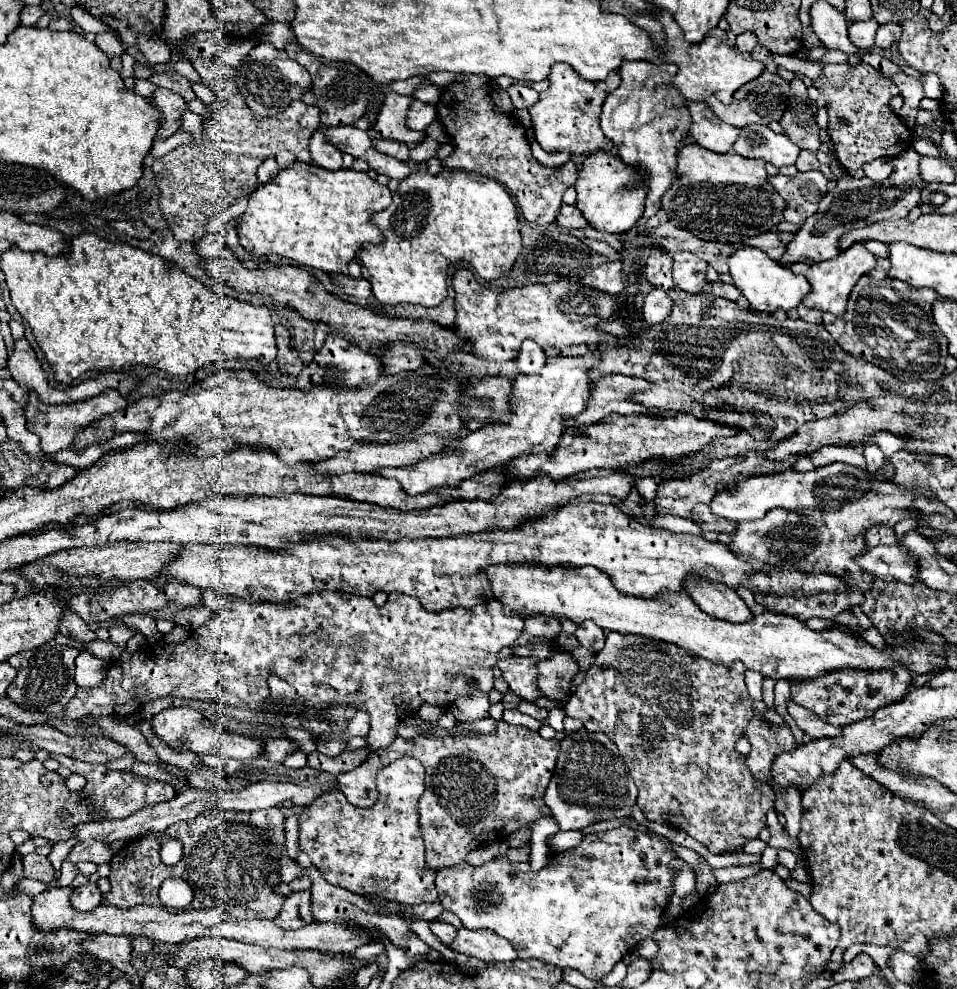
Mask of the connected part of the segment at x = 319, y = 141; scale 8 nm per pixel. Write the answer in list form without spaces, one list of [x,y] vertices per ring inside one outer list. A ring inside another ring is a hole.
[[[318,130],[310,138],[310,154],[312,154],[314,164],[320,168],[326,168],[326,170],[340,170],[342,168],[342,152],[324,140],[322,130]]]

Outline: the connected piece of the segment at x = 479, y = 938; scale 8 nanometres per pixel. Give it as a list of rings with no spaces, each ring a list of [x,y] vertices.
[[[460,928],[448,948],[466,956],[480,958],[484,962],[514,962],[518,958],[510,942],[490,930]]]

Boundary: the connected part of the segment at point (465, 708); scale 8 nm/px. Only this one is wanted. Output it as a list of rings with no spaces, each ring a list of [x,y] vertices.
[[[472,690],[472,694],[468,698],[460,698],[460,702],[456,702],[456,706],[452,706],[452,714],[456,718],[456,722],[474,722],[474,720],[482,720],[488,718],[488,696],[480,694],[480,690]]]

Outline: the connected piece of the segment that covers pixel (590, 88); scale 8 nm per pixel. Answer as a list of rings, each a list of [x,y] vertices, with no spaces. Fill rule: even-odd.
[[[554,64],[548,80],[550,88],[546,92],[540,92],[540,100],[528,108],[538,144],[546,152],[568,150],[570,154],[592,154],[596,150],[612,150],[612,142],[602,134],[598,126],[602,104],[608,96],[604,82],[590,82],[580,78],[570,64]]]

